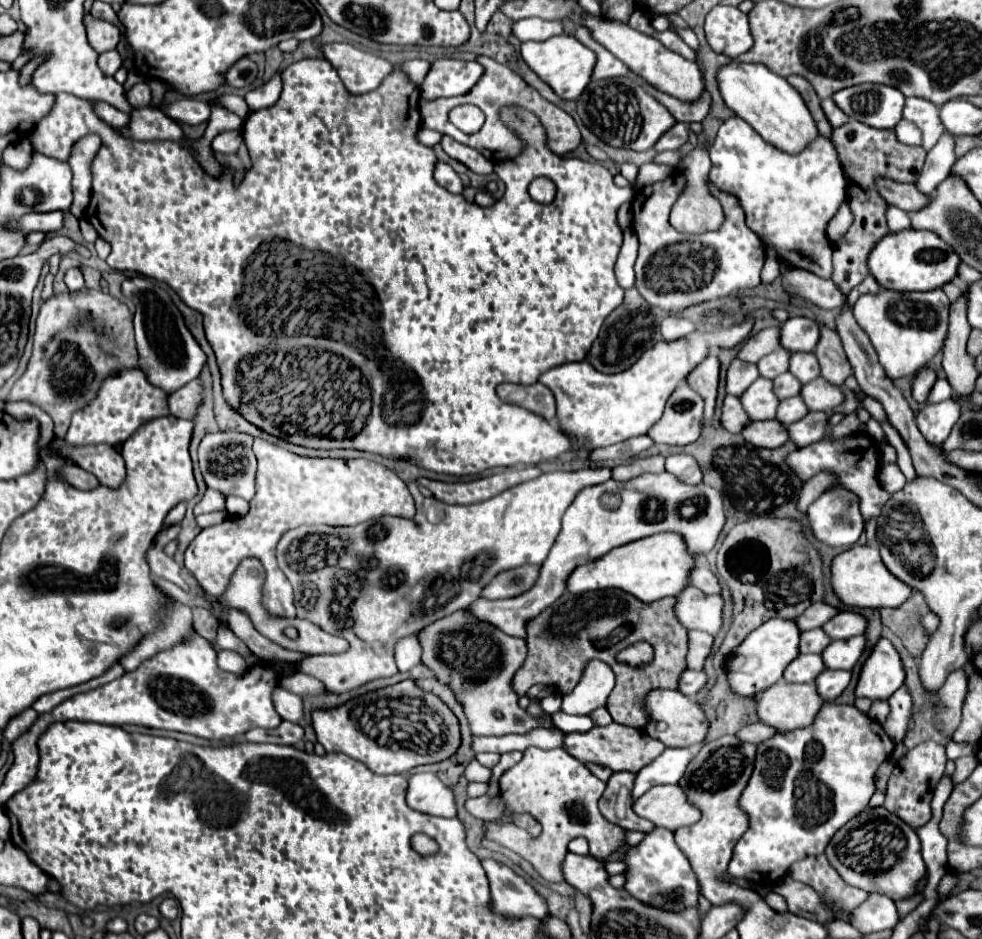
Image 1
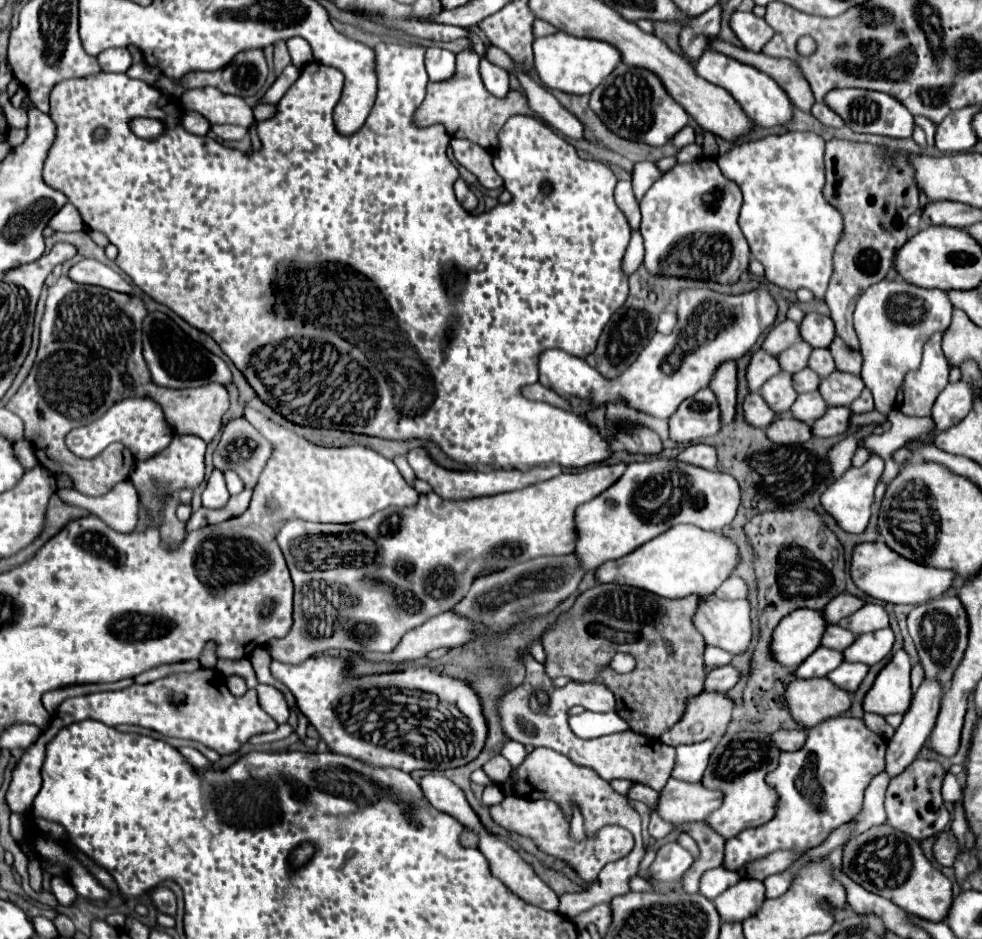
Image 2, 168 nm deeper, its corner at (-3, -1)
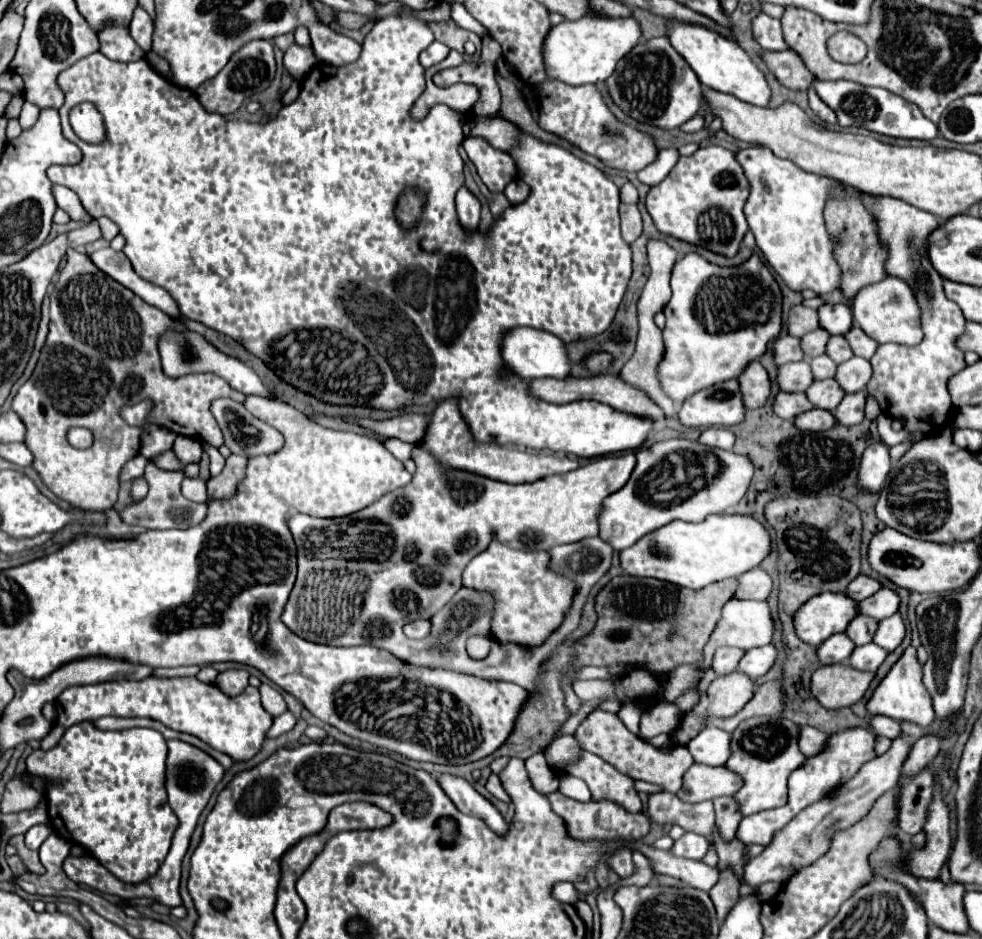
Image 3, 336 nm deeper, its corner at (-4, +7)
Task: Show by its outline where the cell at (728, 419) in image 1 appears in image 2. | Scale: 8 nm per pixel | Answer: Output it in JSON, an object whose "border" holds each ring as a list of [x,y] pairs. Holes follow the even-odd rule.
{"border":[[[750,392],[744,398],[742,410],[744,410],[744,420],[748,420],[748,424],[754,428],[766,428],[776,418],[776,414],[766,406],[762,396],[756,392]]]}

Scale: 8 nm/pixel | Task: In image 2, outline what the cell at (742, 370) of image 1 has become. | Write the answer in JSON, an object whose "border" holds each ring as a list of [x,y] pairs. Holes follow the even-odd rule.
{"border":[[[762,350],[754,352],[746,366],[746,382],[748,382],[750,392],[758,392],[760,386],[778,372],[780,372],[780,366],[778,366],[776,356],[770,356]]]}

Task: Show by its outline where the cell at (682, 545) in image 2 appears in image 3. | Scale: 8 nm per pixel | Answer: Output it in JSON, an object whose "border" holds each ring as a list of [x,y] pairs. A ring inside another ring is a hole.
{"border":[[[721,514],[709,516],[699,524],[669,522],[655,532],[645,534],[633,546],[621,552],[621,568],[631,576],[657,578],[687,586],[693,590],[705,588],[713,582],[741,576],[757,568],[771,552],[771,536],[767,528],[747,514]]]}

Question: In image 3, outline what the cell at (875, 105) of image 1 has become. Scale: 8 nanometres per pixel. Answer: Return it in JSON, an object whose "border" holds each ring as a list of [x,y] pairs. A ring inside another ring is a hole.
{"border":[[[815,80],[813,88],[817,90],[819,98],[837,114],[839,126],[861,126],[871,132],[893,136],[893,138],[933,140],[939,136],[937,126],[933,126],[933,122],[925,118],[923,112],[915,104],[903,100],[901,96],[895,96],[889,90],[867,88],[857,82],[849,82],[849,80],[835,80],[835,82]]]}

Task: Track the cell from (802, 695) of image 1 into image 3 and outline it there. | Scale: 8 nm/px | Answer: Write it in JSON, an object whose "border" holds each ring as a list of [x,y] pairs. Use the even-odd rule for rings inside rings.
{"border":[[[829,664],[815,670],[811,692],[825,708],[853,706],[867,692],[875,672],[861,672],[849,664]]]}

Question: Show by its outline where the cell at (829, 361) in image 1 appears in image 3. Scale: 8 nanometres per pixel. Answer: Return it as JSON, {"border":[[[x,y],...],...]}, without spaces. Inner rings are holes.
{"border":[[[853,326],[853,328],[845,334],[845,338],[849,340],[855,356],[861,356],[861,358],[867,358],[867,360],[875,354],[875,350],[877,350],[877,346],[879,346],[873,338],[865,336],[865,332],[861,332],[861,328],[857,328],[857,326]]]}

